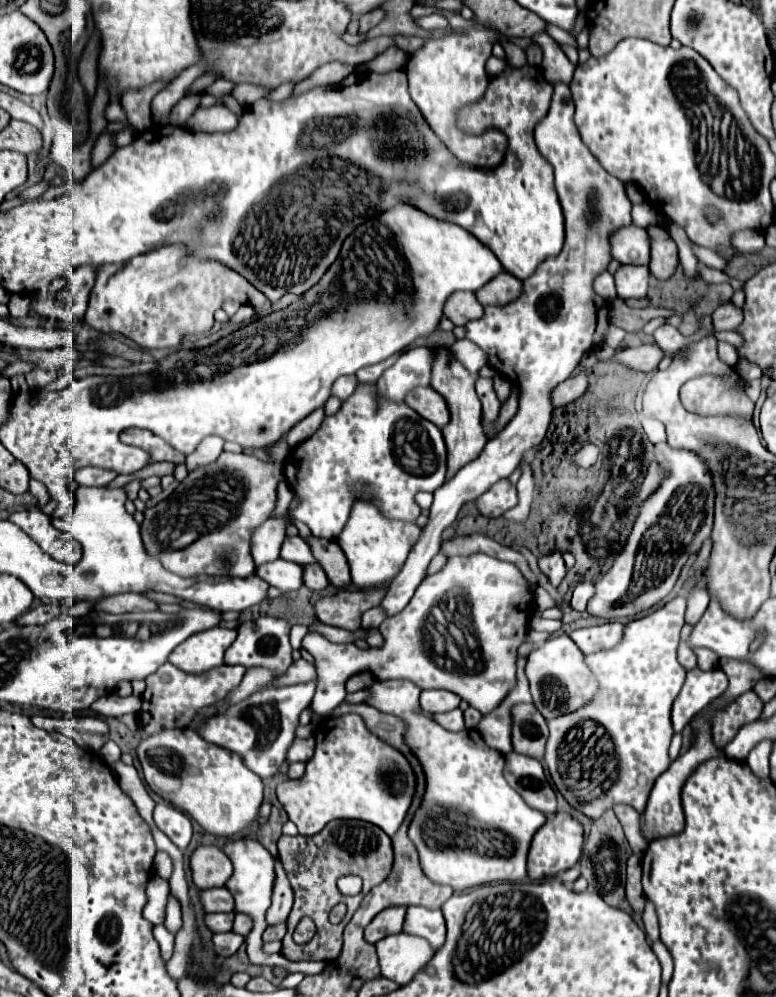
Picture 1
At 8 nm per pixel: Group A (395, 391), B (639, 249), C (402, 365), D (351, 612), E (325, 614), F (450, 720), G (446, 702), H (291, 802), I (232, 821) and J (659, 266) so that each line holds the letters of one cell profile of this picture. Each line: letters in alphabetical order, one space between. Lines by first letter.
A C
B
D E
F
G
H
I
J

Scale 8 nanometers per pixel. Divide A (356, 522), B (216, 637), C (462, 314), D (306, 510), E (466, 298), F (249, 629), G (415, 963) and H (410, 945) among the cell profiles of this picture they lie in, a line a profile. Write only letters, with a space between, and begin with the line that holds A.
A
B
C E
D
F
G H

